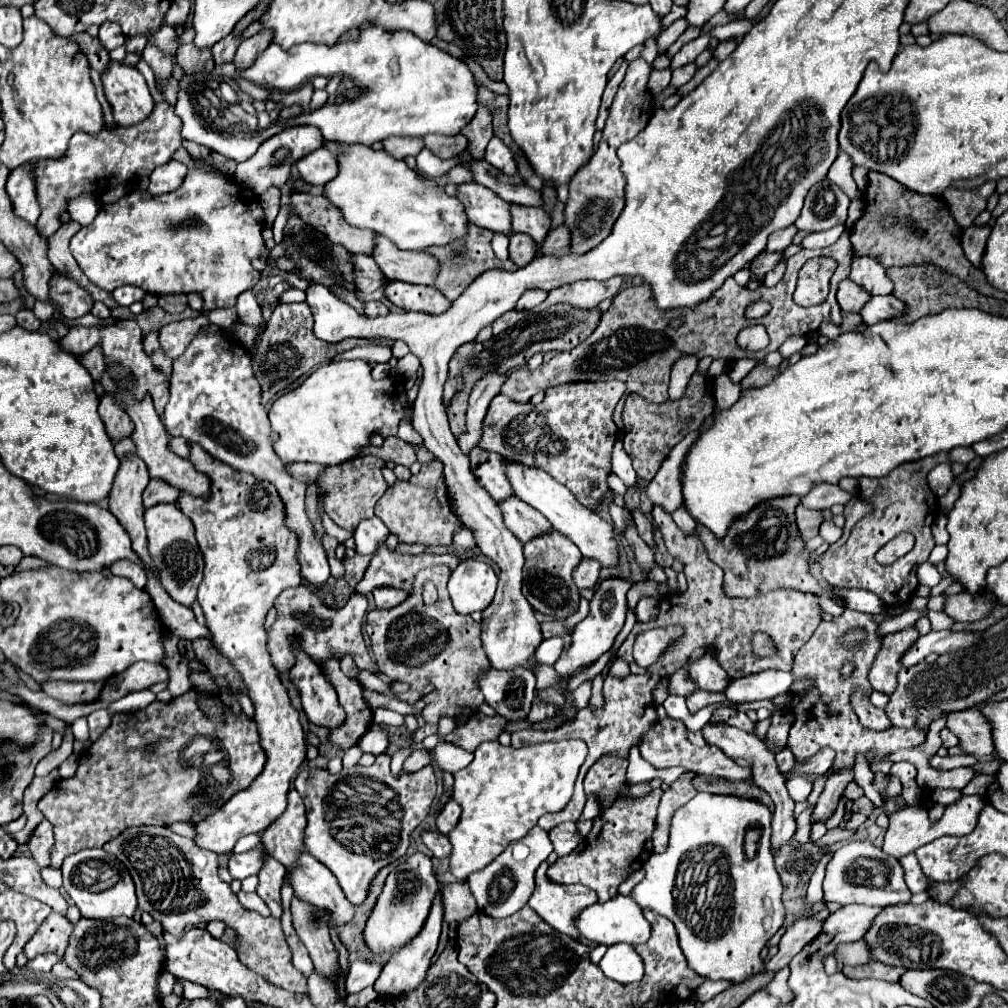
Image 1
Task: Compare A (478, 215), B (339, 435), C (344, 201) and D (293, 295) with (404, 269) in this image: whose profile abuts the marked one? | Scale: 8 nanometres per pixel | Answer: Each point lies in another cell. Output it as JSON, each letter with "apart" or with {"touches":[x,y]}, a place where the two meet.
{"A":"apart","B":"apart","C":{"touches":[396,244]},"D":"apart"}

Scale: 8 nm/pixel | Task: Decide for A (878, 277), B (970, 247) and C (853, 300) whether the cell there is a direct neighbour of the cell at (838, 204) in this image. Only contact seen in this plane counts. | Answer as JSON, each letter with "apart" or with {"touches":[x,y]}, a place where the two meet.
{"A":"apart","B":"apart","C":"apart"}

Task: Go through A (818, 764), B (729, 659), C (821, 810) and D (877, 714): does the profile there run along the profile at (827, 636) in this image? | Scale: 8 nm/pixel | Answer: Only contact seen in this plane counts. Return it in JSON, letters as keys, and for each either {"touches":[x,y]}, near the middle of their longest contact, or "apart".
{"A":{"touches":[817,753]},"B":{"touches":[803,645]},"C":{"touches":[843,768]},"D":{"touches":[857,717]}}

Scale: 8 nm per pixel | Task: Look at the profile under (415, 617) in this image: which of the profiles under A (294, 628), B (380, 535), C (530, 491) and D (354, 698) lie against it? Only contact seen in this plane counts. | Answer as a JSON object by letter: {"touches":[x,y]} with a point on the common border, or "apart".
{"A":{"touches":[370,651]},"B":"apart","C":"apart","D":"apart"}

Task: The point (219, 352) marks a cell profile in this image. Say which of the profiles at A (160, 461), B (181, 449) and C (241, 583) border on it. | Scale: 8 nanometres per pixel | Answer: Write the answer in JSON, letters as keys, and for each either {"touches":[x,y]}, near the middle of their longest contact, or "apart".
{"A":{"touches":[165,427]},"B":{"touches":[182,437]},"C":{"touches":[270,483]}}

